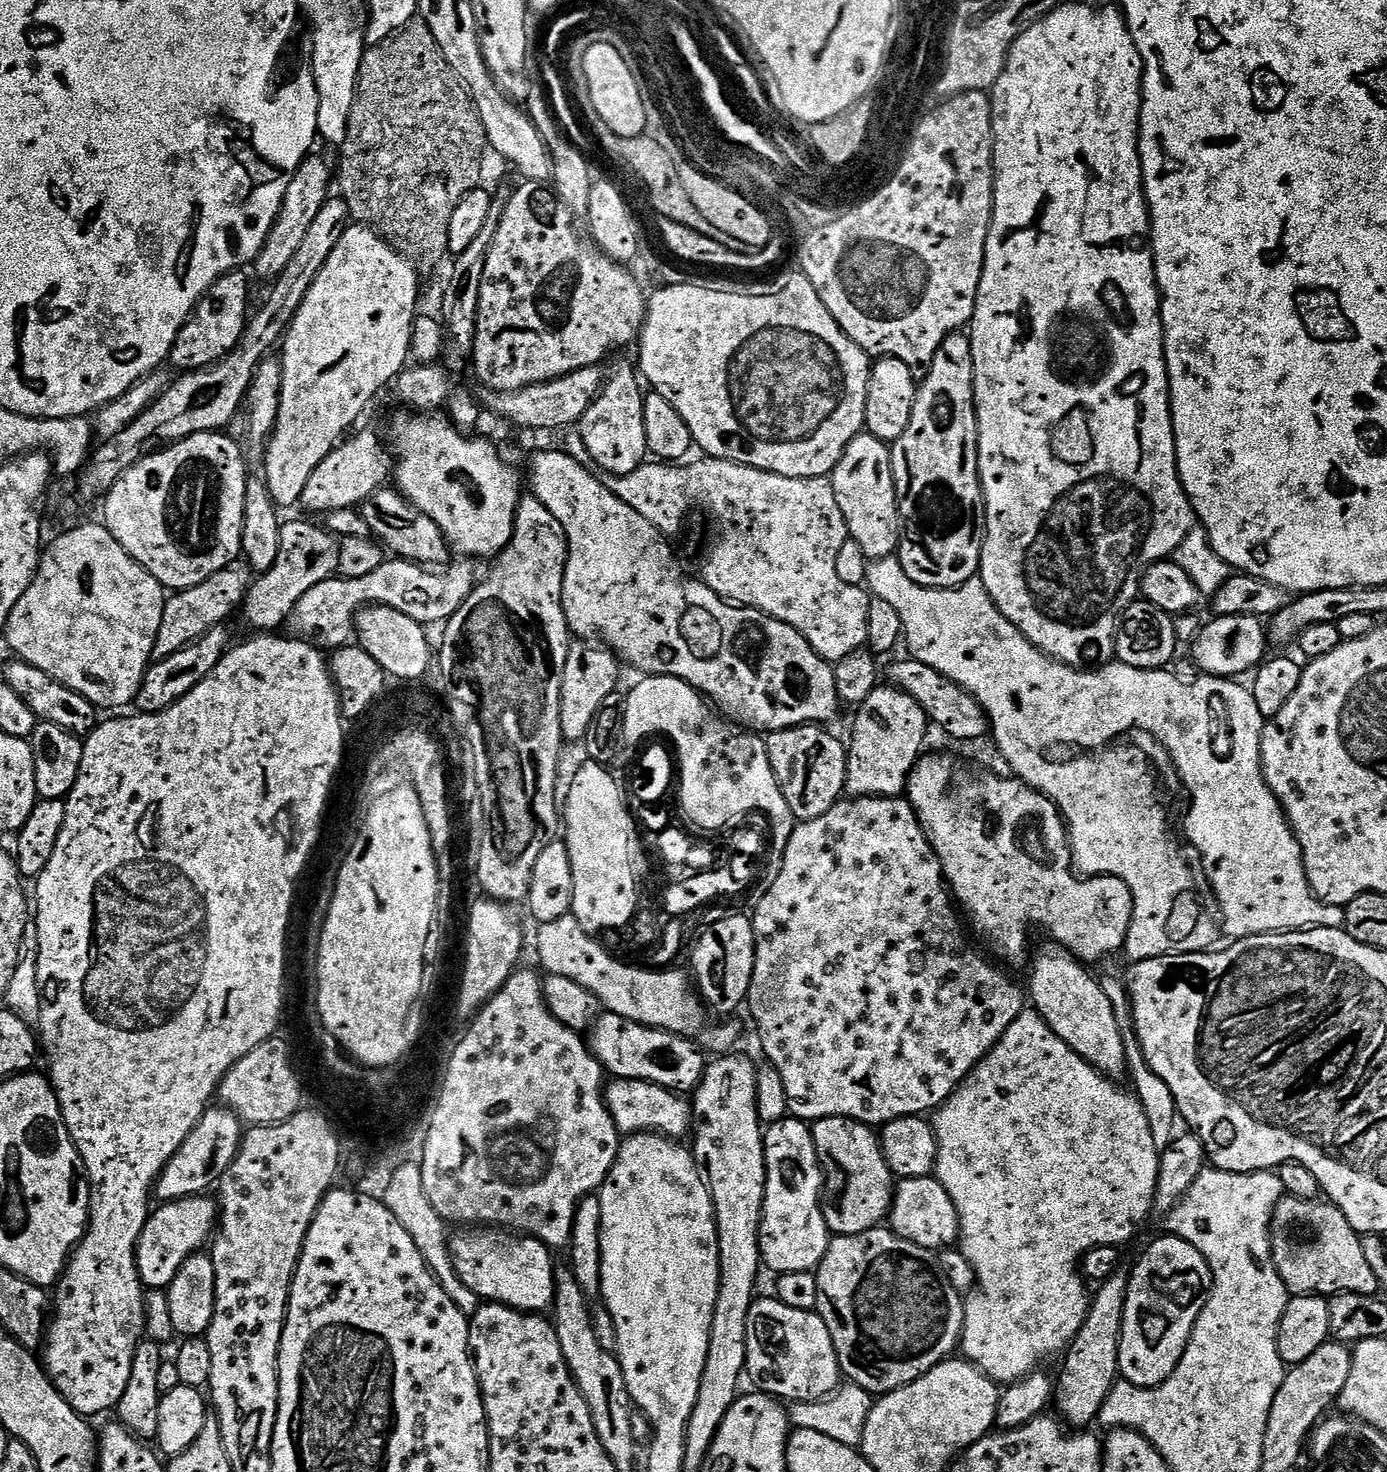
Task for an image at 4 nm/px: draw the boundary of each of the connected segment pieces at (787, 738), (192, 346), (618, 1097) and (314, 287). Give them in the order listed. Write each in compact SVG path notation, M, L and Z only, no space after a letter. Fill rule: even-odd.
M801 726L799 728L784 728L780 732L769 732L766 736L770 766L774 770L774 778L782 790L782 798L786 798L786 806L792 811L793 821L813 820L822 818L830 806L834 806L845 795L846 766L848 753L845 741L823 732L820 726Z
M244 270L228 272L222 278L215 280L210 290L206 290L206 294L197 302L188 321L174 338L170 357L173 369L180 368L181 373L197 372L209 368L212 364L220 363L222 358L226 358L235 350L244 333L244 326L250 319L246 273Z
M613 1079L606 1088L606 1099L617 1130L625 1137L637 1132L651 1132L666 1136L670 1140L683 1141L684 1135L693 1131L692 1106L683 1095L671 1088L663 1088L645 1080Z
M353 223L342 234L342 238L338 238L338 246L334 246L330 258L326 258L326 266L322 266L318 278L314 278L314 282L310 286L310 290L306 294L302 306L298 306L296 317L292 320L292 327L284 334L282 341L284 356L282 355L282 359L280 360L282 386L280 387L278 418L276 419L276 428L272 431L272 437L268 439L265 447L264 463L262 465L264 481L270 492L270 498L275 502L277 509L285 510L284 508L292 507L295 509L299 505L302 490L306 490L306 482L310 478L310 474L314 474L314 470L318 470L318 462L322 462L322 458L326 458L326 454L330 454L336 448L336 445L345 439L346 433L349 431L347 428L367 410L368 403L387 384L389 387L409 363L412 323L418 317L416 303L420 300L420 280L416 277L416 272L418 273L417 265L403 255L400 257L399 254L401 255L387 239L381 238L371 228L362 224Z

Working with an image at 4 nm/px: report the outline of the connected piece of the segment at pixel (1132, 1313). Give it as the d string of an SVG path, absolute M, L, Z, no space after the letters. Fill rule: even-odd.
M1171 1234L1160 1236L1140 1256L1136 1269L1128 1276L1128 1293L1126 1306L1122 1318L1122 1334L1120 1335L1120 1370L1124 1376L1136 1387L1136 1390L1151 1390L1166 1382L1170 1374L1178 1366L1182 1354L1188 1345L1190 1334L1198 1322L1198 1314L1208 1301L1212 1292L1212 1271L1202 1254L1190 1246L1182 1238Z

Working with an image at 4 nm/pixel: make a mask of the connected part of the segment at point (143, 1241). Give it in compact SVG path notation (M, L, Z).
M201 1194L181 1200L169 1200L161 1203L157 1212L155 1209L149 1215L136 1247L136 1265L145 1289L167 1289L185 1262L197 1255L204 1243L205 1247L213 1239L214 1225L218 1220L218 1204L210 1197L211 1195Z

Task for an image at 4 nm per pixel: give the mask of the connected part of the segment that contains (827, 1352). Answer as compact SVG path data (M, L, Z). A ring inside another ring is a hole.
M757 1298L750 1306L746 1322L746 1362L751 1387L781 1402L822 1400L842 1384L838 1354L819 1312L794 1310L775 1298Z

